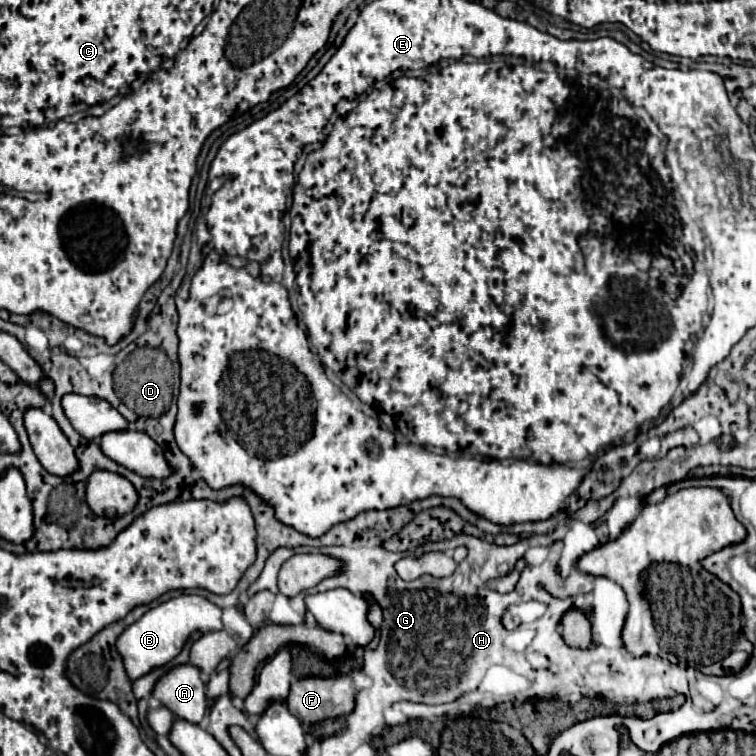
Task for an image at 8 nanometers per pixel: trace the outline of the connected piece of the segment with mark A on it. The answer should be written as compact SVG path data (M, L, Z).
M185 664L173 668L169 674L165 674L155 690L153 696L163 702L177 718L201 724L207 712L207 700L205 700L205 682L201 680L199 668Z

